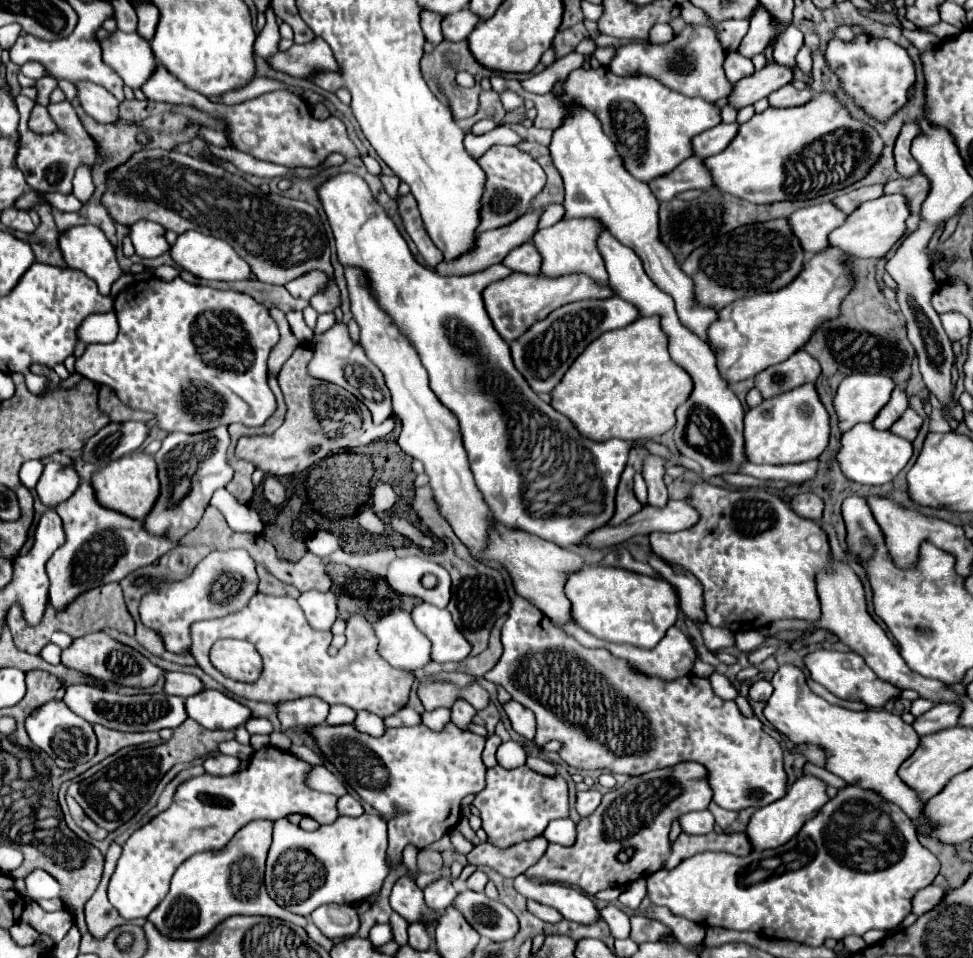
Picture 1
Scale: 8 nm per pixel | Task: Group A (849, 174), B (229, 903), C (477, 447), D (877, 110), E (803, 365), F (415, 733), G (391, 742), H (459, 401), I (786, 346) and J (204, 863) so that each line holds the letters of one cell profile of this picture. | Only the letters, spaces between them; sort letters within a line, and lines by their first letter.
A
B J
C H
D
E
F G
I

